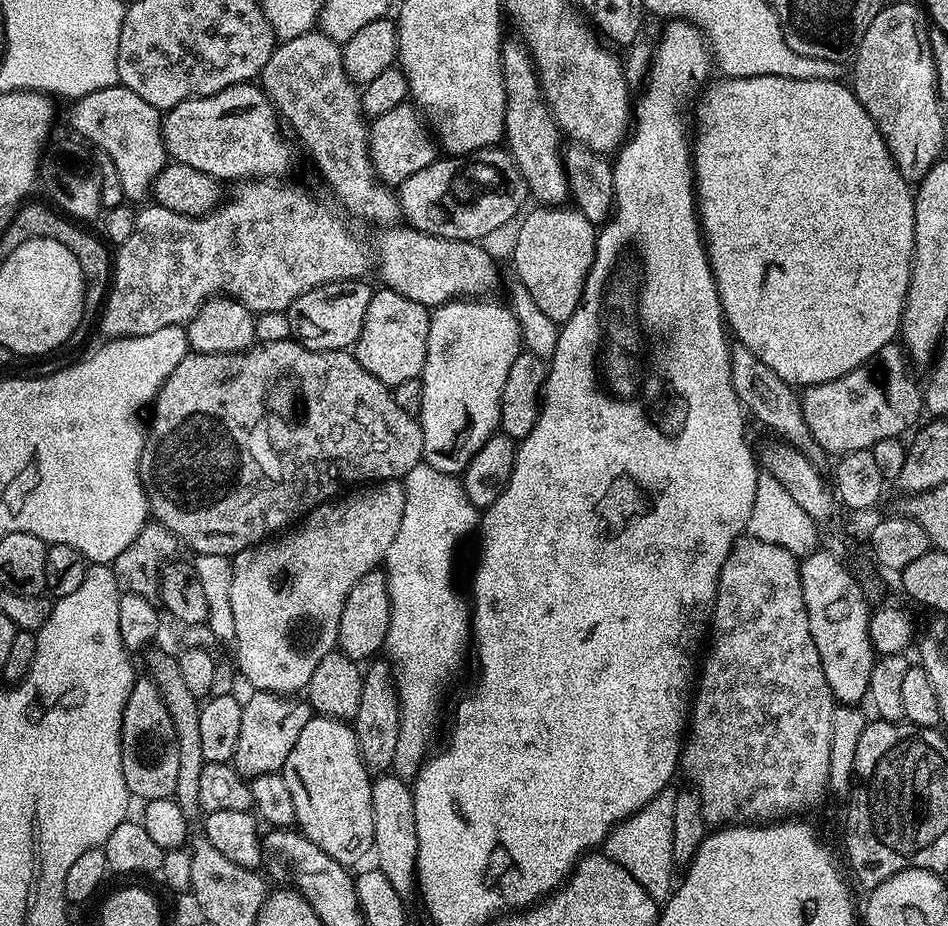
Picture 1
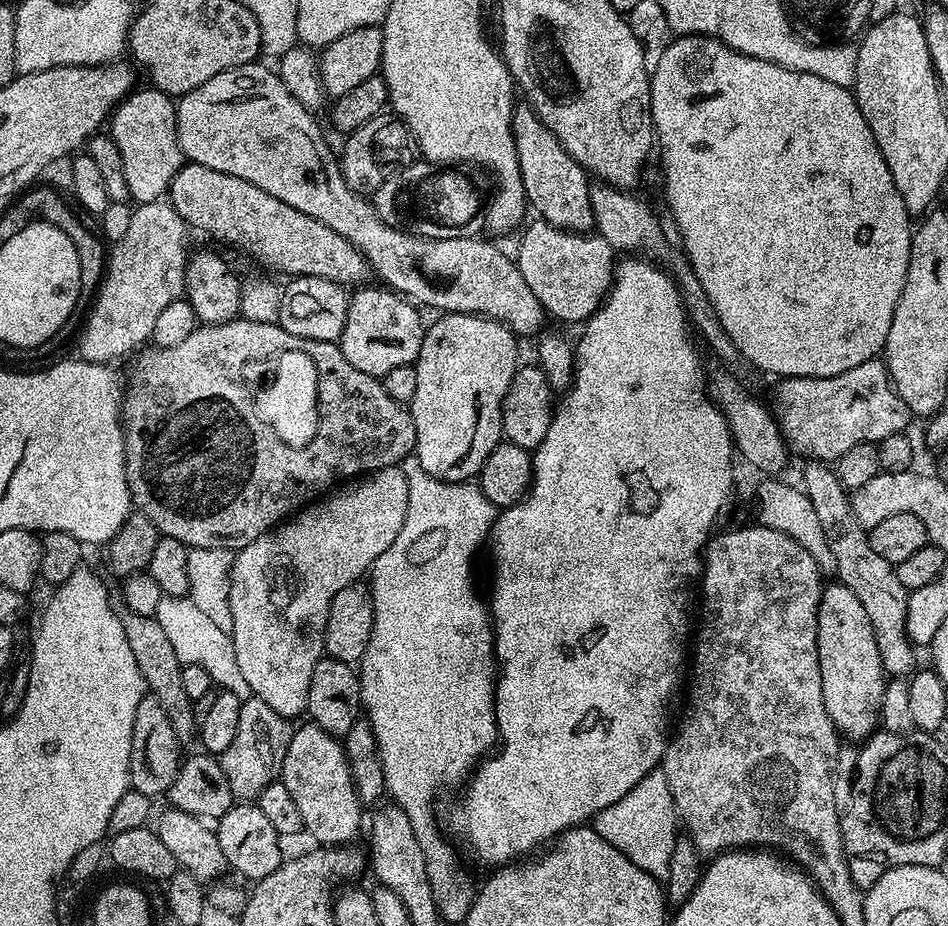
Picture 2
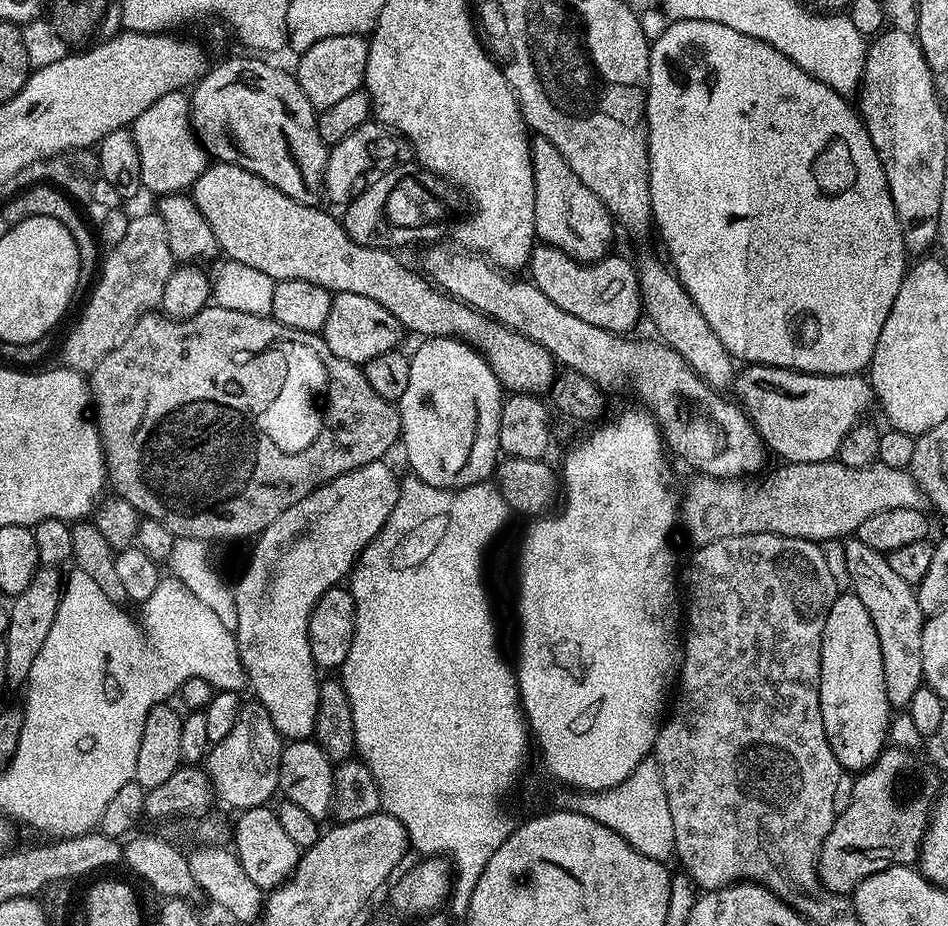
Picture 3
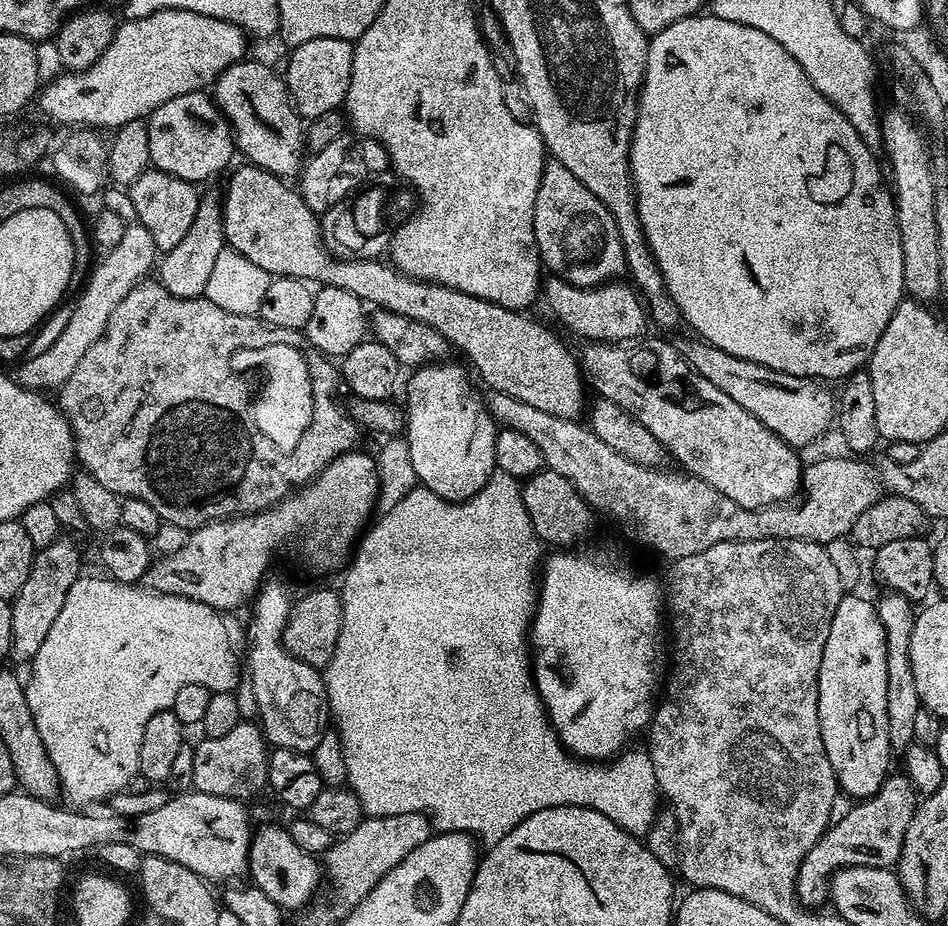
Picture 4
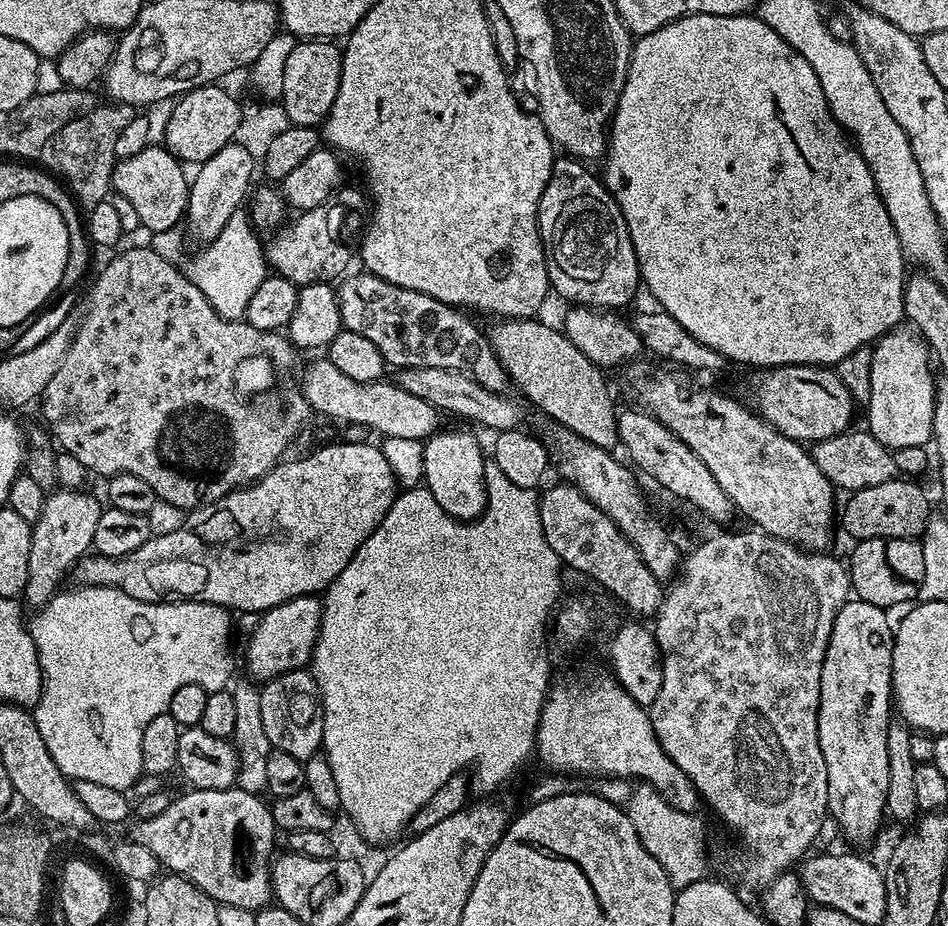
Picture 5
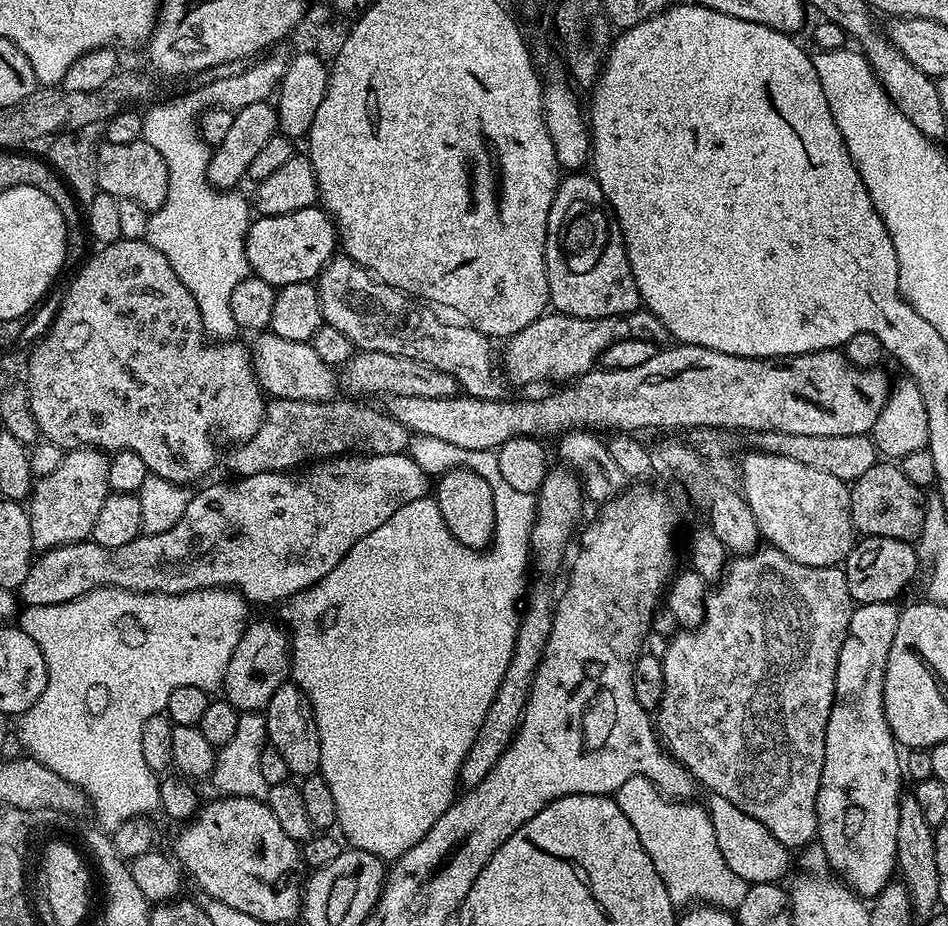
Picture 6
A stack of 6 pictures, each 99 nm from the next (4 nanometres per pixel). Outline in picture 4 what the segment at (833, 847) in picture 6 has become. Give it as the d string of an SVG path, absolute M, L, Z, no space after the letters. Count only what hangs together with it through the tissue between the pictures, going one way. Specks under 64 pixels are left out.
M846 594L838 602L838 610L834 610L834 618L830 622L830 630L826 634L826 650L822 650L822 666L818 670L818 722L822 730L822 746L826 750L826 758L830 758L830 766L834 766L836 782L841 793L852 798L872 796L882 786L882 782L890 775L888 763L892 760L894 749L890 742L890 730L886 726L886 630L882 630L882 622L876 613L875 603L860 594Z

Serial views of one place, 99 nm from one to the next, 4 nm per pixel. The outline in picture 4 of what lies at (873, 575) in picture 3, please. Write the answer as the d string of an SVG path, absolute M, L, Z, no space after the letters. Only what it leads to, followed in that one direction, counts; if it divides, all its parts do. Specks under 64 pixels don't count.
M889 591L888 596L875 601L876 613L882 622L882 630L886 630L886 726L890 730L890 742L893 749L903 750L914 741L914 717L918 715L921 702L918 688L914 686L914 670L910 670L910 634L916 621L913 601L907 600L902 594Z

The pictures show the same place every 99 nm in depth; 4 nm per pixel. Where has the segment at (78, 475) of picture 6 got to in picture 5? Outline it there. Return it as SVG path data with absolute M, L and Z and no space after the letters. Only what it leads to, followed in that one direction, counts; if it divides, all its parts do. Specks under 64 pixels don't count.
M61 487L45 495L42 514L32 525L30 570L22 593L23 603L29 609L43 608L63 585L60 583L63 582L64 576L66 580L74 565L89 555L101 511L102 504L99 504L88 490Z

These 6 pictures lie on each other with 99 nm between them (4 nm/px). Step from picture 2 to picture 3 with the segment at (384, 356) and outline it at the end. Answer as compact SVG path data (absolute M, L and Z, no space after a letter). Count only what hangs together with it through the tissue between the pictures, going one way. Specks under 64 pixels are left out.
M338 292L333 295L330 314L326 314L326 322L322 329L322 338L326 346L338 358L357 366L370 362L370 358L378 358L378 354L395 352L401 347L400 335L405 335L406 329L400 325L398 318L386 310L386 306L378 306L374 298L366 298L362 294L346 294Z

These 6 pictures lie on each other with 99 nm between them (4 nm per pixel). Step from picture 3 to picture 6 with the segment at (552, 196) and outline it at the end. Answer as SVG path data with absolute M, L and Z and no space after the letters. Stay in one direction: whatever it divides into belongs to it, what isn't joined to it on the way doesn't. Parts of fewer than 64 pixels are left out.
M568 174L556 187L554 202L548 215L548 229L544 243L544 265L548 275L548 299L555 311L574 318L610 318L637 311L641 307L640 291L634 282L626 254L624 236L602 194L600 183L591 175Z

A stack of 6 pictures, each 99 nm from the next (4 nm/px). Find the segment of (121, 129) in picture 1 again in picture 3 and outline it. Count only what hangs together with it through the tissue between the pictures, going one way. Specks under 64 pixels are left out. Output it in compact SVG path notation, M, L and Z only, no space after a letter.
M183 91L162 94L154 106L138 114L130 129L137 143L141 186L145 193L156 192L157 197L183 193L207 170L210 157L192 129L192 106Z

